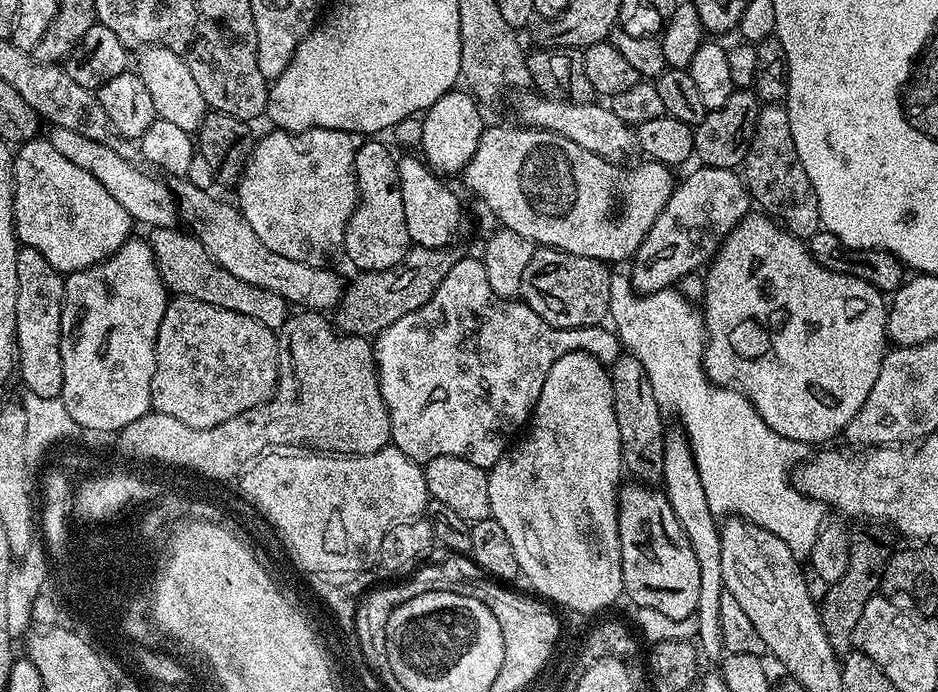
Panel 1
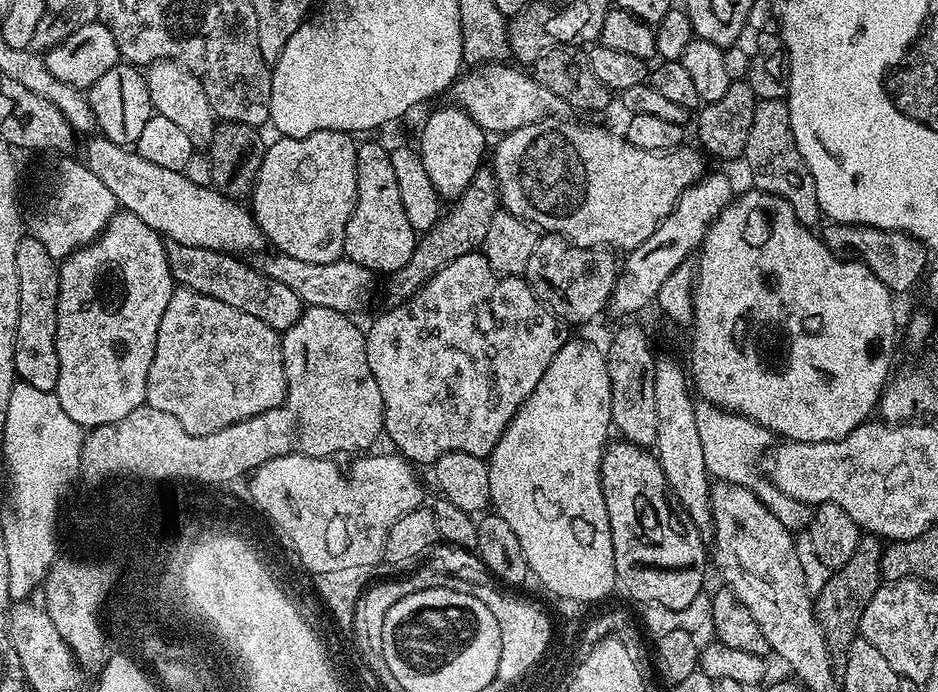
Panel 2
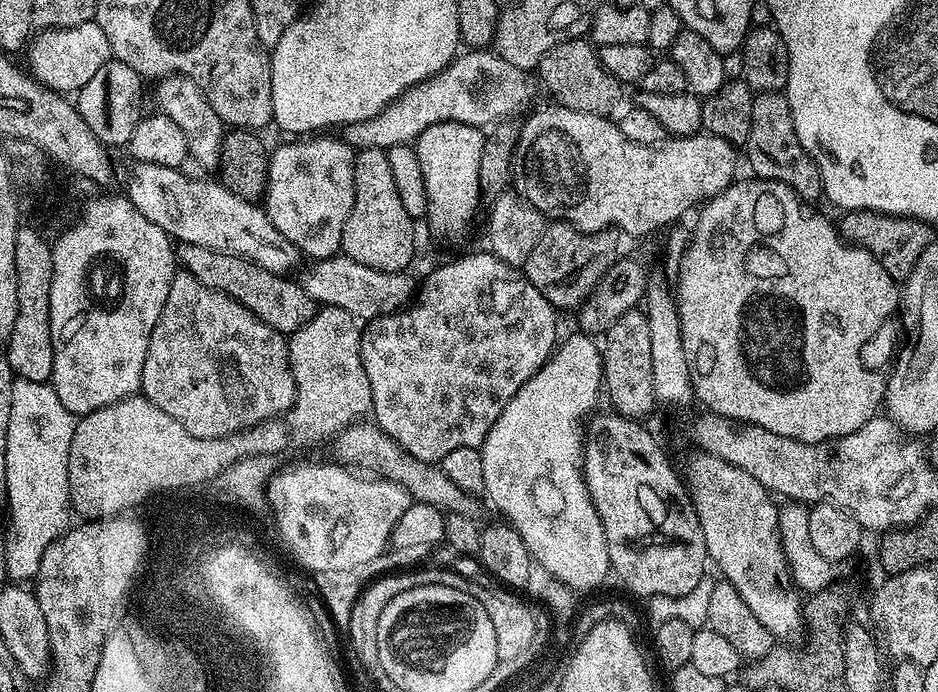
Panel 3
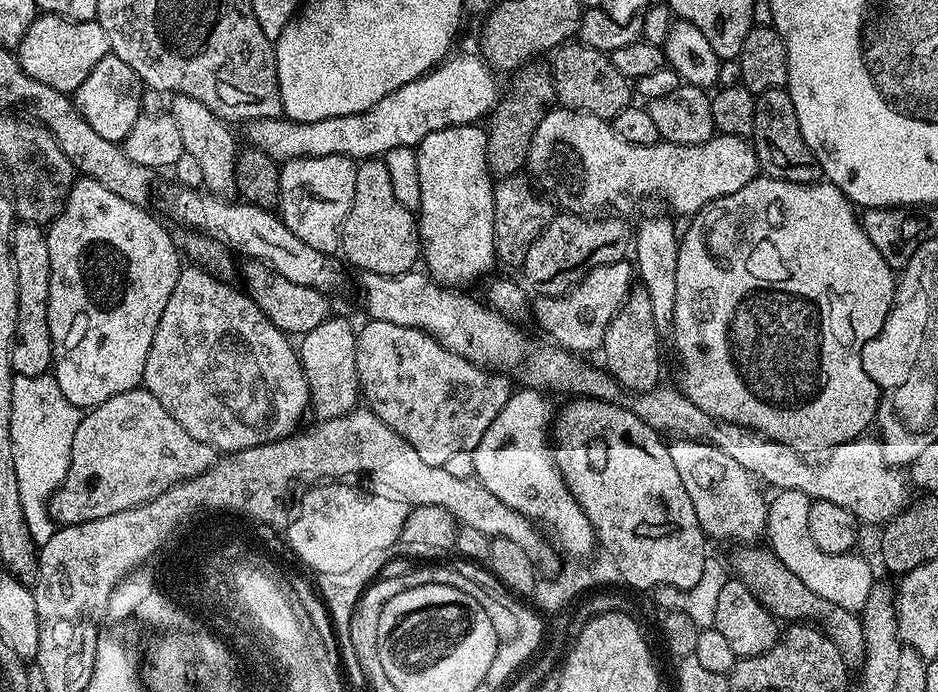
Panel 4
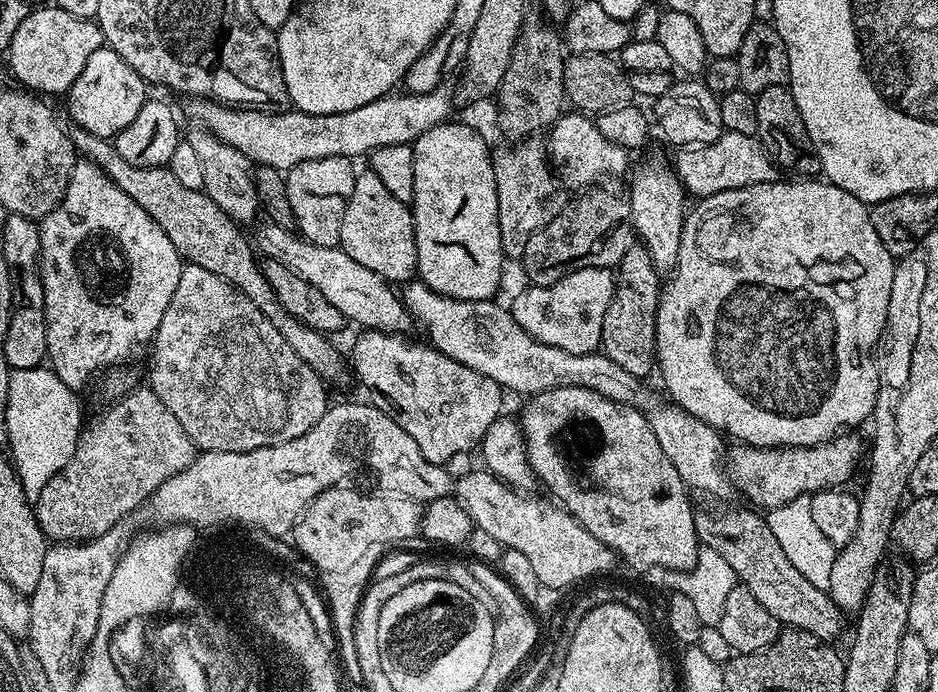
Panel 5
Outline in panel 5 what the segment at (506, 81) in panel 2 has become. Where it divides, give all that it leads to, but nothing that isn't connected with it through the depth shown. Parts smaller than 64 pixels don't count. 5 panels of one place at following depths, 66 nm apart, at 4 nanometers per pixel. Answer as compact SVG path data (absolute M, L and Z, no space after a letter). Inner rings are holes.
M443 87L436 88L426 94L389 94L370 102L366 106L358 106L358 110L346 110L342 114L306 114L295 110L261 110L256 106L225 106L211 98L192 98L187 101L188 112L197 125L203 126L217 136L222 142L234 146L234 150L247 156L253 165L265 164L271 168L287 170L302 162L310 162L327 156L367 157L382 146L394 144L411 144L426 130L445 123L452 112L452 100L444 93Z

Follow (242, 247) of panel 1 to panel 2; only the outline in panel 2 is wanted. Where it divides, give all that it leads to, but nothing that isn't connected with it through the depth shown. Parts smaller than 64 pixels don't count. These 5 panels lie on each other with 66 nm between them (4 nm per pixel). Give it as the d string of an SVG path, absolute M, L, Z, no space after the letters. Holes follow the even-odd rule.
M276 252L272 256L265 255L264 261L258 264L261 272L265 272L274 282L283 282L290 286L294 294L308 306L326 306L326 310L338 310L349 314L356 314L359 308L364 308L372 300L372 280L374 274L358 262L341 258L334 262L315 264L302 262L298 258L290 258L285 252Z

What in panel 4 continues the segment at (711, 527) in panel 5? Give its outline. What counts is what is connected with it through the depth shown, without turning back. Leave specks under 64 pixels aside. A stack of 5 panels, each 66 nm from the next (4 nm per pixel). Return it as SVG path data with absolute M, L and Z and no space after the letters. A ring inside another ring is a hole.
M740 546L735 549L732 556L732 564L736 567L735 575L751 588L752 593L765 606L773 616L784 622L811 622L819 627L838 646L838 654L842 654L842 662L846 662L849 670L859 669L864 662L866 654L866 634L862 634L862 622L855 612L846 610L829 600L823 600L814 590L806 590L802 582L782 566L771 548L767 546Z

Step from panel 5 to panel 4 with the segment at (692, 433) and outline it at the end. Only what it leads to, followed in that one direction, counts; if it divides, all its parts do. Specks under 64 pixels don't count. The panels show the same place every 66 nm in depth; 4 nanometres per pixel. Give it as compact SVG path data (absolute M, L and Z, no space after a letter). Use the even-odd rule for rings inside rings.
M676 438L668 444L670 459L702 526L705 537L733 540L733 545L748 546L765 535L768 526L768 500L756 487L757 481L734 458L722 454L713 444Z

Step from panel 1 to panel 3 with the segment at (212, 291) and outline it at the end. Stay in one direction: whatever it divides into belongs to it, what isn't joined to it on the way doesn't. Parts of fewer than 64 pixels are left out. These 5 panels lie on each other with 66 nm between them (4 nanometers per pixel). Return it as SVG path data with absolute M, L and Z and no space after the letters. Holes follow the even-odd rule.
M177 243L175 249L179 267L183 271L198 278L202 286L212 288L216 292L225 292L230 298L246 306L246 310L250 310L262 322L266 322L266 326L270 326L275 332L297 332L302 326L306 326L306 322L310 322L310 318L314 318L318 307L316 301L310 298L310 294L306 294L306 290L302 290L299 282L287 275L271 272L237 256L211 252L202 246Z

